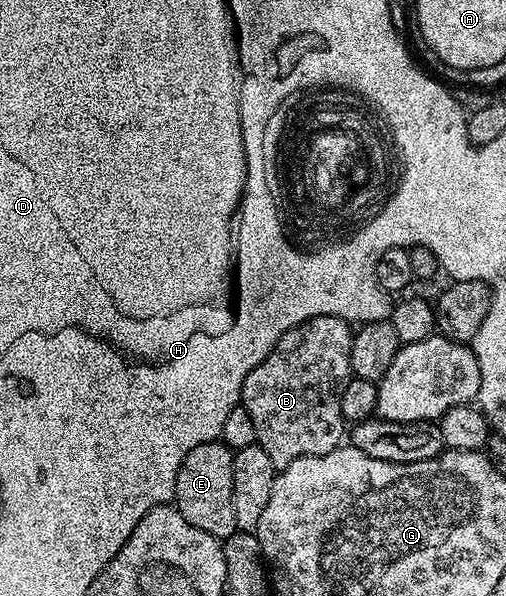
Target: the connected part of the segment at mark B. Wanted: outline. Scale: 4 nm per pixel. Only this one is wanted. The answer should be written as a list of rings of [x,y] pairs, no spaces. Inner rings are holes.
[[[311,317],[298,327],[286,331],[286,335],[278,339],[274,351],[270,351],[270,355],[246,375],[240,392],[240,404],[246,411],[250,411],[256,444],[262,447],[262,451],[266,451],[266,455],[270,455],[277,467],[294,463],[294,459],[306,455],[326,455],[326,451],[340,448],[345,440],[342,391],[352,377],[350,347],[353,332],[353,326],[340,317]]]

